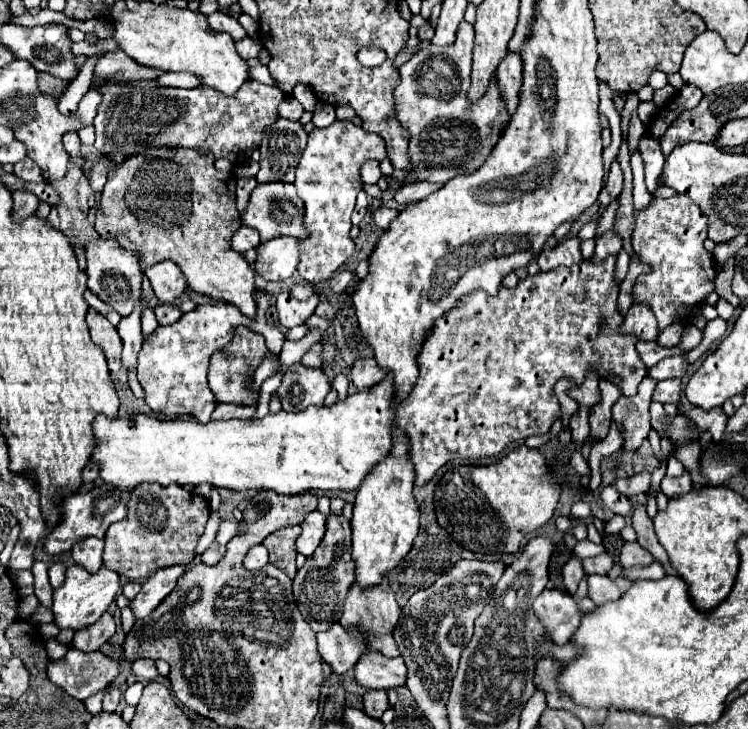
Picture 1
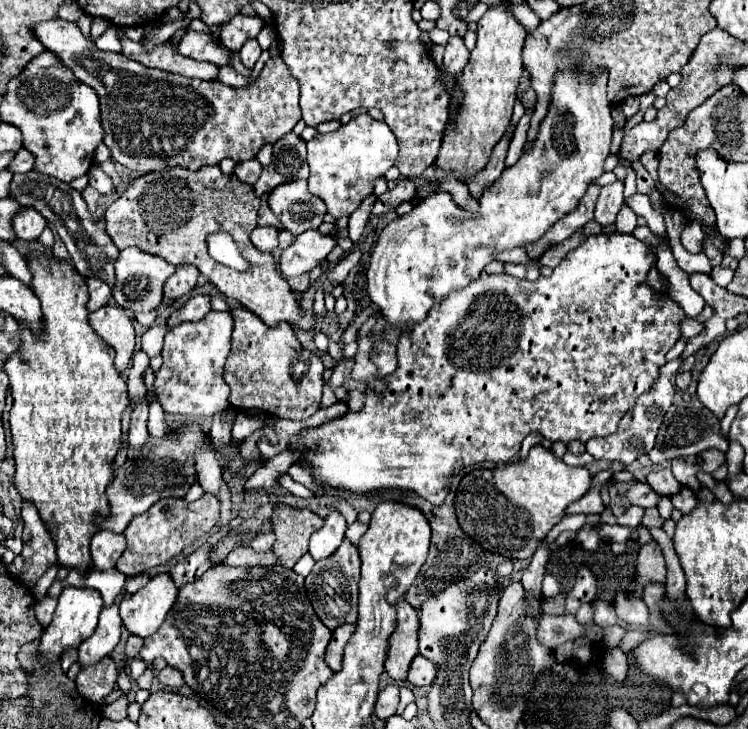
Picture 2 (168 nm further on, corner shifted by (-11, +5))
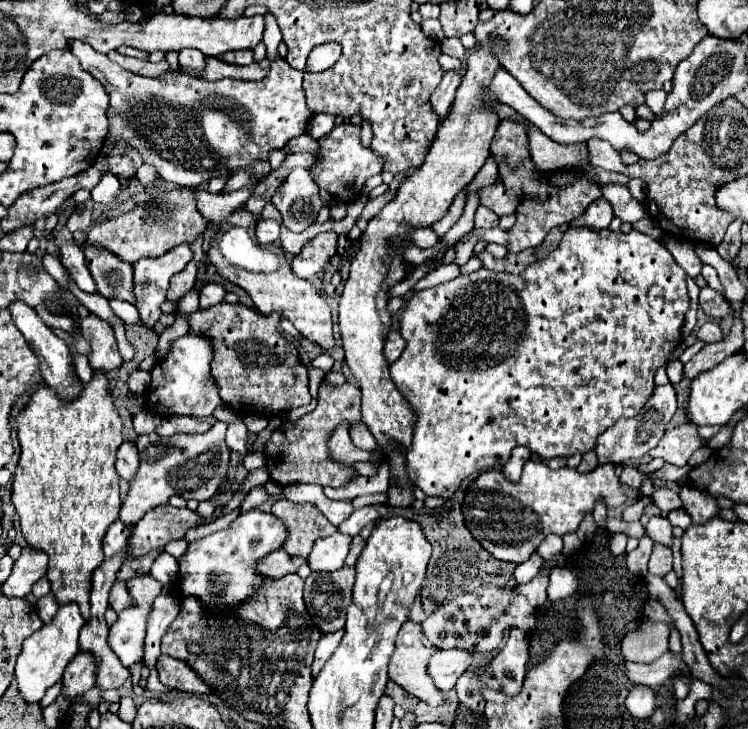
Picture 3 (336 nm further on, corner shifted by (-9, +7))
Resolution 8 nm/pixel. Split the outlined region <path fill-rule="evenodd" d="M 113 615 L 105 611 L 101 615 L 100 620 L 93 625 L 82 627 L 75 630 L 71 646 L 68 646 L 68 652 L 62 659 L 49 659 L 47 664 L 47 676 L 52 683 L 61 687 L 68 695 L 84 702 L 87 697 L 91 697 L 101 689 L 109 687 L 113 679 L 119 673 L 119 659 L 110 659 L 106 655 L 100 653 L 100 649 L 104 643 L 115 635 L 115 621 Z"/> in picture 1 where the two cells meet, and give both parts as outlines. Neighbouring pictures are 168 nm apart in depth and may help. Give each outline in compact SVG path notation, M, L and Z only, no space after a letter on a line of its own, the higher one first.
M105 611L101 615L100 620L93 625L82 627L80 630L75 630L71 646L72 648L85 651L99 651L104 643L107 643L110 638L115 635L115 621L113 615Z
M68 646L68 652L62 659L49 659L47 664L47 676L52 683L61 687L68 695L84 702L87 697L91 697L101 689L109 687L113 679L116 678L119 670L119 659L110 659L100 651L86 653L79 649Z

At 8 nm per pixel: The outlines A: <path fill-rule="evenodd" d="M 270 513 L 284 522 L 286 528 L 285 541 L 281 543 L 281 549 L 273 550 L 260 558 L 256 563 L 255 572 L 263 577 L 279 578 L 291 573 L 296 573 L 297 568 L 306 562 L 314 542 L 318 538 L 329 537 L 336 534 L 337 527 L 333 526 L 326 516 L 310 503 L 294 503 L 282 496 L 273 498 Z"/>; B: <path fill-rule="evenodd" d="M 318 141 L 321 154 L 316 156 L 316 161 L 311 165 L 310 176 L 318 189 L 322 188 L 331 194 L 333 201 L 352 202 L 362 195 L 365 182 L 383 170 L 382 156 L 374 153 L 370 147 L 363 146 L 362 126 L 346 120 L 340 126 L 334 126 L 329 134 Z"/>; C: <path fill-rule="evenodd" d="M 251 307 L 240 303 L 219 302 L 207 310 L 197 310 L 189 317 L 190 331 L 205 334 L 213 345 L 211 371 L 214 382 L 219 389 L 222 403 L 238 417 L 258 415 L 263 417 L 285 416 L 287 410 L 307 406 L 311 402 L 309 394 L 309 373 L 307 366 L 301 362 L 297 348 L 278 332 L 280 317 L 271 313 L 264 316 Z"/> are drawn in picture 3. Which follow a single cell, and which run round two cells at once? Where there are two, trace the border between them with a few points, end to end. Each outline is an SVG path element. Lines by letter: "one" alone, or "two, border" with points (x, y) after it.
A: two, border (281, 549), (284, 549), (290, 555), (306, 558)
B: one
C: one

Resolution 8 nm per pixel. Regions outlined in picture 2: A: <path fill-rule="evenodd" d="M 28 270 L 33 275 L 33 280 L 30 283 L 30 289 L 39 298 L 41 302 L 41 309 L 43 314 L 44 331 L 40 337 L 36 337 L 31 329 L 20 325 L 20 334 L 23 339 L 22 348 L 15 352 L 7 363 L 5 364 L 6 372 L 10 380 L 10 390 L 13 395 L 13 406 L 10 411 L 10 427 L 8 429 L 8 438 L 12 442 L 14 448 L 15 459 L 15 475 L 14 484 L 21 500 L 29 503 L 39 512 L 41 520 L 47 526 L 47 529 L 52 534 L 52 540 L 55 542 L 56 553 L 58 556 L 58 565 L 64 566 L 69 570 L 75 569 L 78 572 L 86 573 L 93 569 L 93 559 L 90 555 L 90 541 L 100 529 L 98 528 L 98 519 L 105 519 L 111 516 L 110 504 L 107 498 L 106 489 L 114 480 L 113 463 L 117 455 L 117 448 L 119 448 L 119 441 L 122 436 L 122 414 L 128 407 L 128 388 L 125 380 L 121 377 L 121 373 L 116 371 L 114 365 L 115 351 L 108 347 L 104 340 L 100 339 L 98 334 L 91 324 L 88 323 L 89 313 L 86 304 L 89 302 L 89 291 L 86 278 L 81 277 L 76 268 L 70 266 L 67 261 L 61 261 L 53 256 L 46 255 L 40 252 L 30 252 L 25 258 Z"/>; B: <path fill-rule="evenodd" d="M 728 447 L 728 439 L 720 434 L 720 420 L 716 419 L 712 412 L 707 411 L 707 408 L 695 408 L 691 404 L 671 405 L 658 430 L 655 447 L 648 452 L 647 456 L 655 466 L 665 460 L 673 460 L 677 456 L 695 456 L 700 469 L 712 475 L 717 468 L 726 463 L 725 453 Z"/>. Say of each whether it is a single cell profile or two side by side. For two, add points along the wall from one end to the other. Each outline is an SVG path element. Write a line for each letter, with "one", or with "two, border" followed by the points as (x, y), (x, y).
A: one
B: two, border (724, 453), (718, 449), (710, 448), (703, 451), (698, 457)

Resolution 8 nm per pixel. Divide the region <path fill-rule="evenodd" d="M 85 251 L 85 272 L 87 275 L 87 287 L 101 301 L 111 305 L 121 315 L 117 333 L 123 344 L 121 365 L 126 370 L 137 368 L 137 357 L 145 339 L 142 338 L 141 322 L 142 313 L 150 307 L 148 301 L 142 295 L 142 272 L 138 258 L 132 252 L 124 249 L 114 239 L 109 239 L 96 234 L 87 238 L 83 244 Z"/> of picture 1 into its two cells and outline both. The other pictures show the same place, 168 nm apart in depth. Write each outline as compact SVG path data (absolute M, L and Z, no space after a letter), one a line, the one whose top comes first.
M96 234L83 244L85 251L85 272L87 287L101 301L111 305L121 317L128 316L142 295L142 272L138 258L124 249L114 239Z
M142 296L133 306L133 311L128 316L121 317L117 326L117 333L123 344L121 365L126 370L137 368L137 357L145 339L142 338L141 322L142 313L148 309L148 301Z

